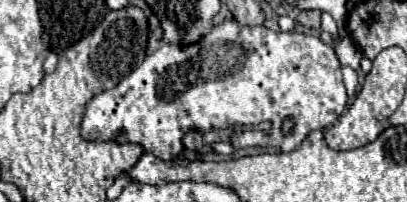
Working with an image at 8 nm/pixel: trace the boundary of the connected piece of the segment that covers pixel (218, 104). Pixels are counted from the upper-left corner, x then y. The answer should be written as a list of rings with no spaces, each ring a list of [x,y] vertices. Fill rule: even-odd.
[[[226,20],[222,26],[214,26],[212,32],[200,40],[200,44],[194,44],[194,48],[180,48],[180,46],[164,44],[154,54],[146,56],[146,60],[134,72],[130,72],[126,78],[122,78],[122,82],[116,84],[112,90],[104,90],[102,94],[96,94],[86,104],[82,124],[80,124],[80,134],[82,134],[84,140],[104,140],[104,142],[112,140],[112,142],[120,142],[120,144],[126,144],[126,142],[140,144],[146,152],[152,152],[154,156],[168,162],[168,160],[174,160],[184,150],[182,138],[184,138],[184,134],[188,134],[192,130],[208,132],[208,130],[214,130],[214,128],[240,128],[240,126],[254,126],[254,124],[260,124],[260,122],[271,122],[271,129],[266,134],[272,134],[272,146],[266,147],[277,147],[282,152],[292,152],[300,146],[300,142],[306,138],[306,134],[310,130],[322,130],[322,128],[334,124],[344,108],[346,108],[346,88],[344,88],[344,82],[342,82],[342,74],[340,74],[340,62],[334,54],[334,48],[324,44],[316,34],[274,32],[274,30],[266,30],[266,26],[248,28],[248,26],[240,26],[236,20]],[[290,116],[294,118],[294,128],[292,128],[290,134],[282,134],[282,122],[284,122],[284,118],[290,118]]]

